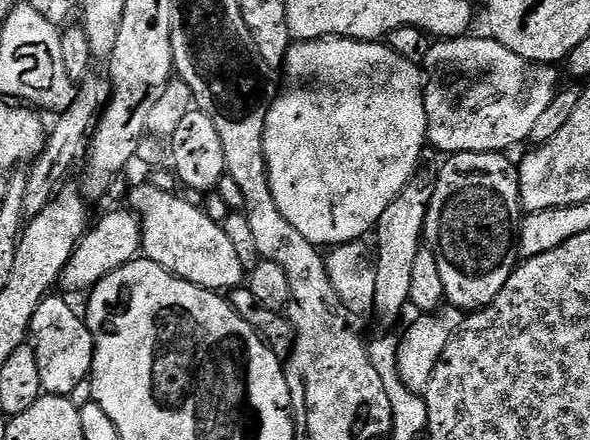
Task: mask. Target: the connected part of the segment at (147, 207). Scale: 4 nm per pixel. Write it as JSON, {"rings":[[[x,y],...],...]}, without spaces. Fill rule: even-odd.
{"rings":[[[143,184],[140,188],[133,189],[131,204],[130,207],[143,226],[141,252],[146,259],[157,262],[157,266],[161,266],[167,272],[172,272],[174,276],[181,277],[185,282],[207,288],[210,292],[227,294],[231,289],[238,288],[244,283],[245,270],[241,266],[241,258],[237,258],[237,250],[233,250],[222,223],[207,217],[202,207],[190,205],[189,202],[183,200],[182,195],[175,194],[174,196],[173,193],[166,192],[163,188],[154,188],[151,184]]]}

